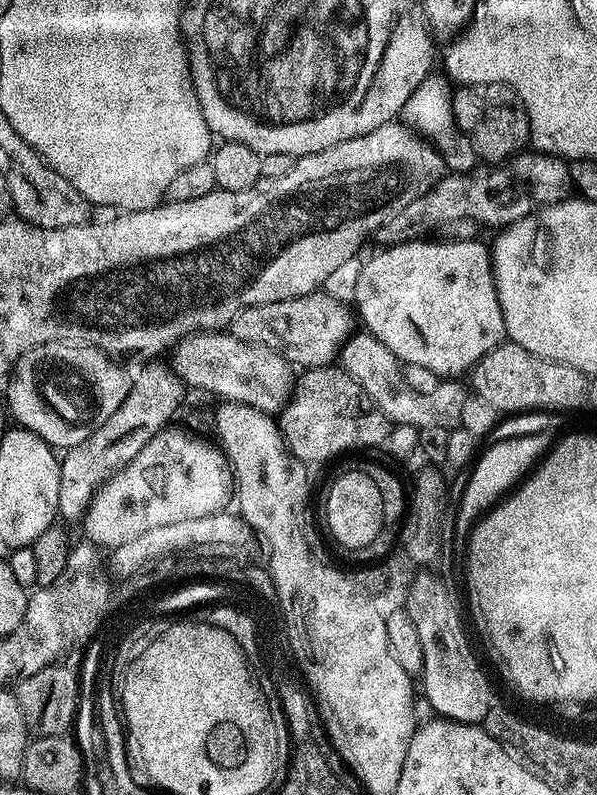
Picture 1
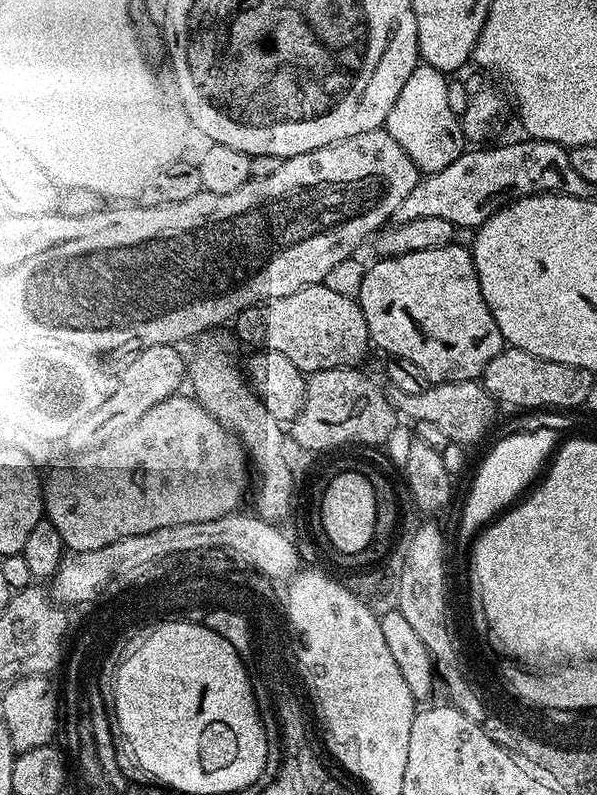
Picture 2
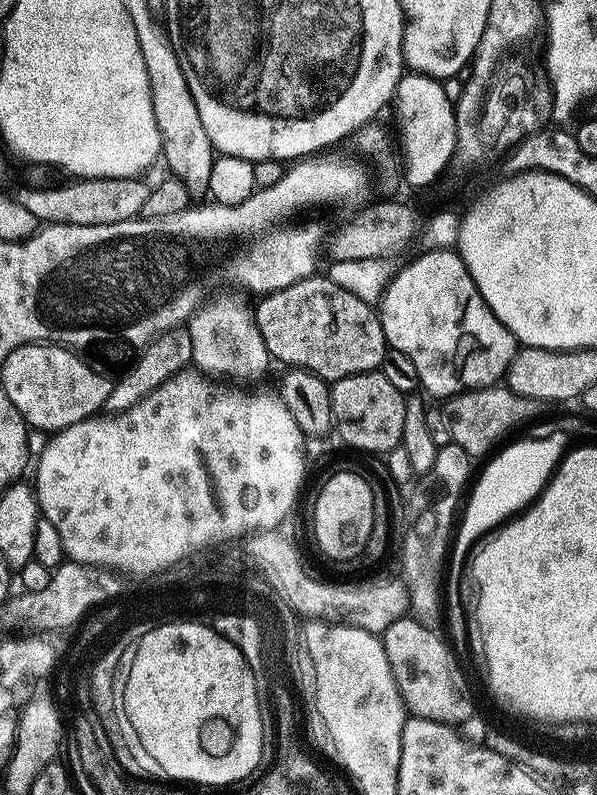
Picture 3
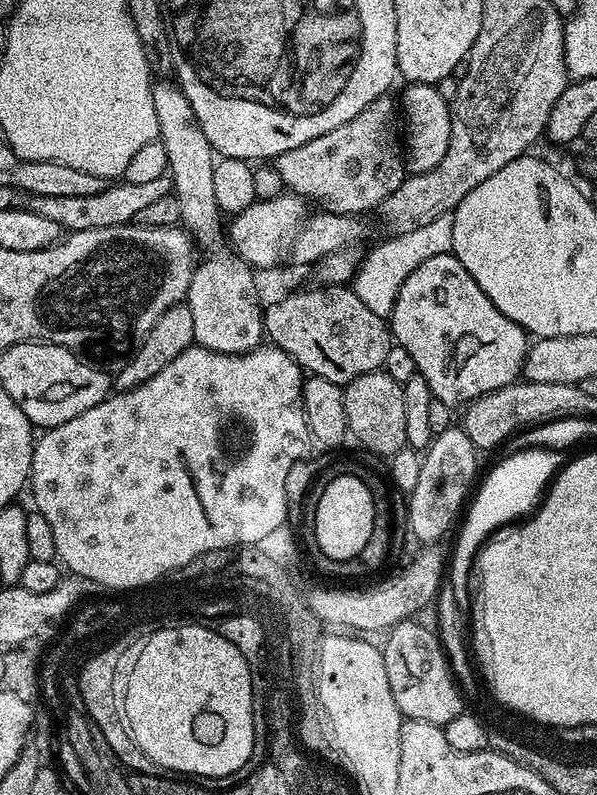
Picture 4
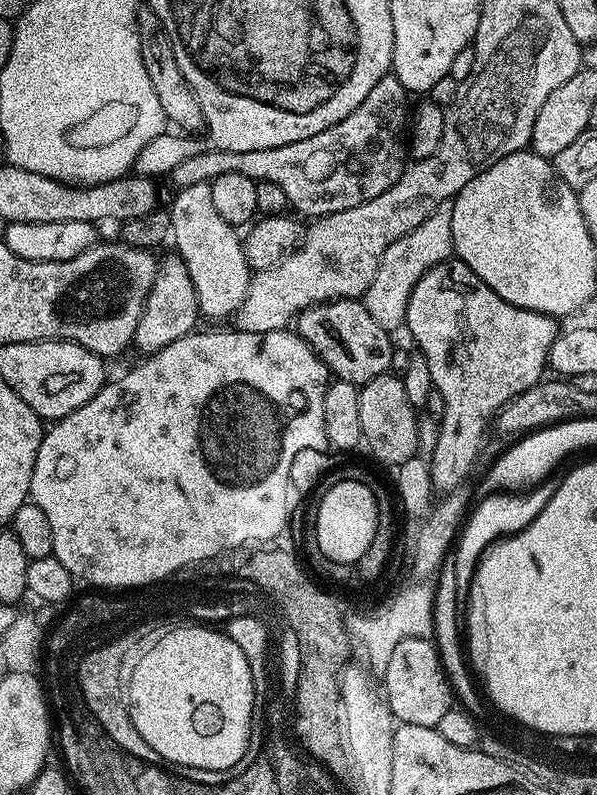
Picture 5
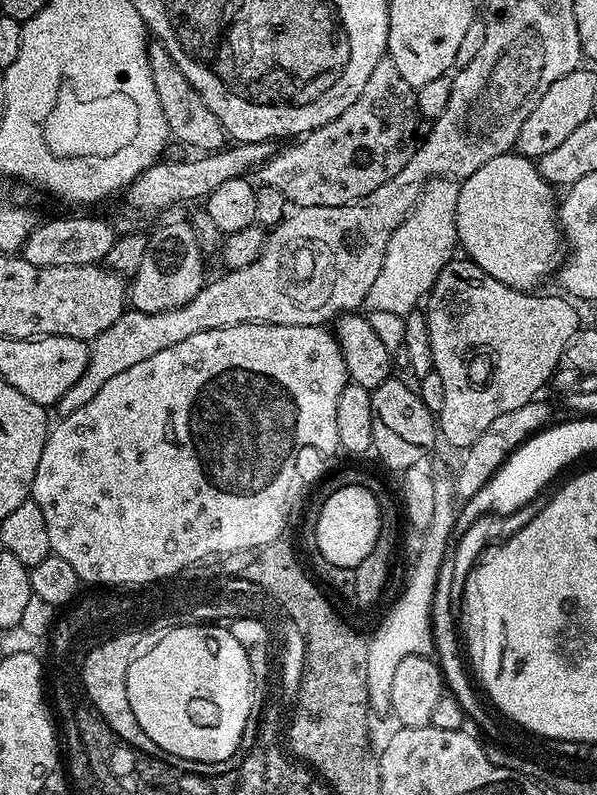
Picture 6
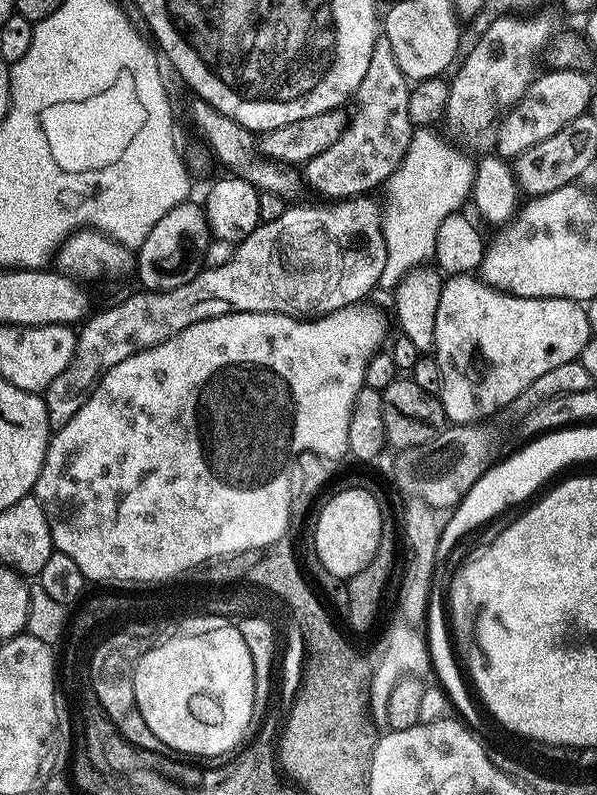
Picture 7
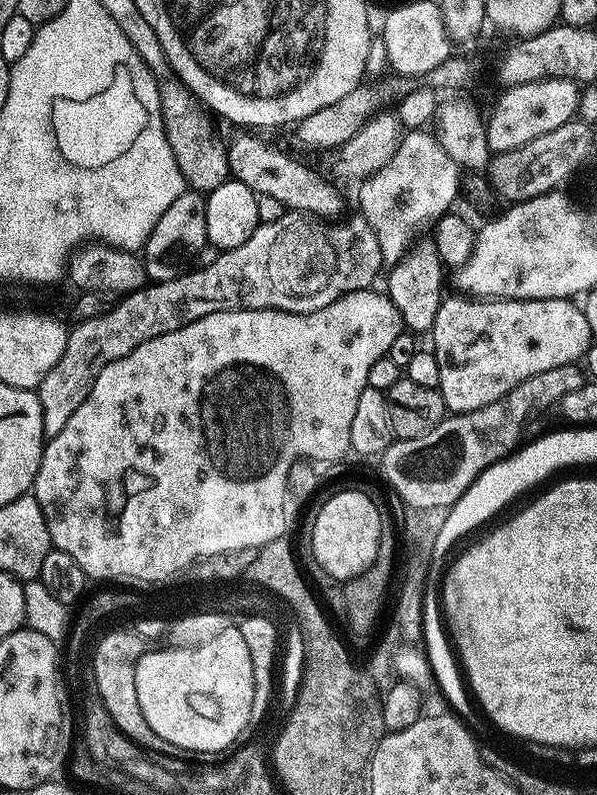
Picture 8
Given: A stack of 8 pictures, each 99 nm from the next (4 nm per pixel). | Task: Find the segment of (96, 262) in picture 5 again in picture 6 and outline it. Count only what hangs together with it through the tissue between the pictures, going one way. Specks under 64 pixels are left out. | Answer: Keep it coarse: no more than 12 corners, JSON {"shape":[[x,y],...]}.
{"shape":[[4,260],[4,336],[85,342],[126,310],[100,264]]}

